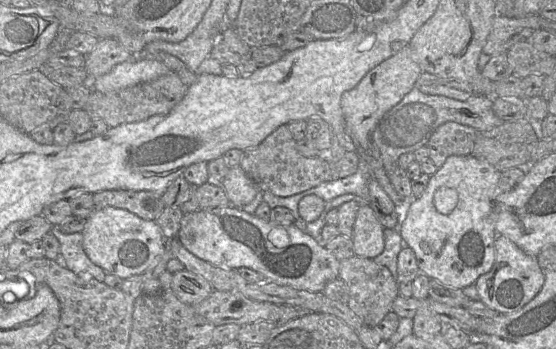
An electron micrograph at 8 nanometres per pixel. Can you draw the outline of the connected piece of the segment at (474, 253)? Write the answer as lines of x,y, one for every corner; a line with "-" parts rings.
471,154
451,155
434,174
430,175
423,193
418,198
410,200
406,217
399,224
399,232
405,246
414,251
420,272
429,279
463,289
474,285
479,276
491,269
495,261
494,241
498,236
492,221
492,211
500,173
489,163

